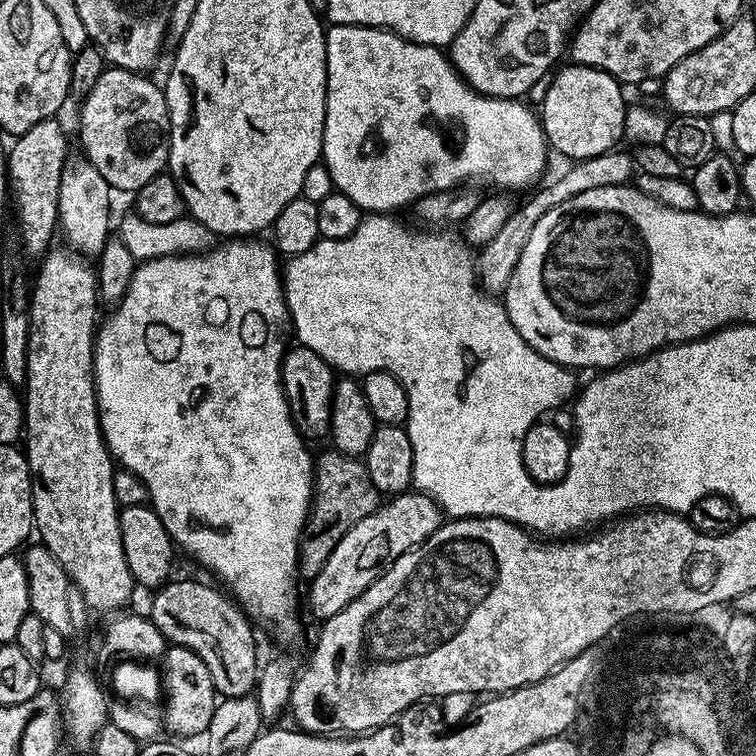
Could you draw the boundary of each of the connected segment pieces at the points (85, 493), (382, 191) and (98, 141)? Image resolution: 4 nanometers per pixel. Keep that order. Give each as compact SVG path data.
M61 246L61 248L56 248L56 249L55 249L55 248L56 248L56 247L53 247L53 248L52 248L52 249L51 249L51 251L49 251L49 252L48 252L48 253L47 253L47 255L45 255L45 256L44 256L44 257L43 257L43 259L41 259L41 260L40 260L40 261L39 261L39 263L41 263L41 264L40 264L40 273L38 273L38 274L37 274L37 276L36 276L36 285L34 285L34 286L33 286L33 285L31 285L31 288L30 288L30 307L29 307L29 309L28 309L28 382L27 382L27 385L26 385L26 391L28 391L28 393L27 393L27 392L26 392L26 391L25 391L25 392L24 392L24 393L23 393L23 396L22 396L22 399L23 399L23 402L24 402L24 427L25 427L25 429L26 429L26 444L27 444L27 440L28 440L28 448L27 448L27 447L26 447L26 455L27 455L27 458L28 458L28 468L29 468L29 469L30 469L30 470L31 470L31 471L32 471L32 519L33 519L33 521L34 521L34 528L35 528L35 531L36 531L36 532L37 532L37 533L38 533L38 536L39 536L39 532L40 532L40 536L41 536L41 538L42 538L42 539L44 539L44 540L41 540L41 541L42 541L42 544L43 544L43 547L46 547L46 548L48 548L48 549L49 549L49 550L50 550L50 554L54 554L54 558L58 558L58 562L62 562L62 566L63 566L63 567L64 567L64 569L65 569L65 570L66 570L66 574L67 574L67 575L68 575L68 577L70 577L70 579L71 579L71 580L72 580L72 583L73 583L73 584L75 584L75 585L76 585L76 591L77 591L77 592L79 592L79 593L81 593L81 594L82 594L82 600L83 600L83 603L84 603L84 604L85 604L85 605L87 605L87 607L88 607L88 604L89 604L89 606L90 606L90 607L92 607L92 608L93 608L93 610L94 610L94 611L96 611L96 612L112 612L112 611L113 611L113 612L112 612L112 613L115 613L115 612L116 612L116 611L117 611L117 610L120 610L120 609L116 609L116 610L115 610L115 608L120 608L120 607L122 607L122 606L123 606L123 604L124 604L124 603L126 603L126 602L127 602L127 600L128 600L128 599L130 599L130 598L131 598L131 596L132 596L132 588L133 588L133 589L134 589L134 581L133 581L133 579L132 579L132 575L131 575L131 574L130 574L130 566L126 566L126 554L122 554L122 534L121 534L121 533L120 533L120 508L119 508L119 507L118 507L118 505L117 505L117 502L116 502L116 499L115 499L115 498L114 498L114 478L113 478L113 477L112 477L112 474L113 474L113 471L114 471L114 461L113 461L113 458L112 458L112 453L111 453L111 452L109 452L109 450L108 450L108 448L107 448L107 447L106 447L106 445L104 445L104 436L103 436L103 434L102 434L102 433L100 433L100 408L99 408L99 407L98 407L98 406L97 406L97 405L96 405L96 379L95 379L95 378L94 378L94 374L93 374L93 373L92 373L92 354L93 354L93 351L94 351L94 337L95 337L95 335L96 335L96 329L97 329L97 327L98 327L98 319L97 319L97 320L96 320L96 306L97 306L97 307L98 307L98 291L97 291L97 273L96 273L96 272L95 272L95 271L94 271L94 268L93 268L93 265L92 265L92 264L91 264L91 263L89 263L89 261L88 261L88 260L87 260L87 259L85 259L85 257L83 257L83 256L81 256L81 255L80 255L80 253L78 253L78 252L74 252L74 251L72 251L72 249L71 249L71 248L69 248L69 247L67 247L67 246Z
M332 24L324 33L324 41L326 42L326 74L328 75L328 96L324 99L326 102L326 118L324 119L324 150L322 153L322 163L327 168L330 178L332 179L332 187L335 191L346 194L346 198L350 198L350 202L354 202L368 214L392 214L397 210L395 208L407 209L413 205L416 200L422 199L423 196L430 195L432 192L450 191L460 185L467 185L471 182L477 186L487 186L492 190L504 190L500 188L528 188L531 189L537 183L536 179L544 172L544 163L547 162L548 156L550 157L550 145L544 139L544 125L535 111L527 112L526 109L520 105L521 101L516 98L505 98L503 96L484 96L481 92L475 92L470 85L462 79L459 72L452 65L451 59L447 55L444 56L439 47L434 44L415 44L413 40L405 40L403 36L397 36L395 32L387 28L362 28L358 24Z
M105 67L104 73L94 82L94 86L83 96L80 108L80 144L84 147L83 159L89 160L106 178L109 189L134 194L150 178L161 175L168 166L168 107L164 89L159 83L148 80L147 75Z

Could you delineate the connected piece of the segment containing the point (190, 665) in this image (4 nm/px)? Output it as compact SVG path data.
M169 647L162 657L162 703L164 705L163 727L176 736L196 736L207 733L210 718L218 703L218 693L206 670L206 662L189 648Z

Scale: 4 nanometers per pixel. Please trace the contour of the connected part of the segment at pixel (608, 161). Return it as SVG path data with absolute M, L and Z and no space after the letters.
M620 151L603 152L589 160L575 161L571 166L568 166L572 168L566 169L553 184L548 184L545 188L537 187L531 193L533 196L521 208L519 205L512 211L510 218L506 218L506 222L502 222L501 232L490 243L479 249L476 259L476 275L480 287L485 292L500 294L508 287L510 278L514 275L514 266L518 264L518 258L522 256L522 250L526 246L534 226L538 226L542 214L554 210L554 206L562 206L562 202L566 202L574 194L586 194L586 190L598 190L598 186L628 184L633 179L633 157L629 153L627 156L626 153Z

